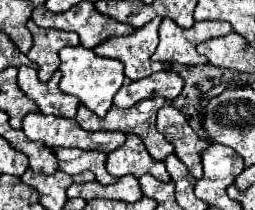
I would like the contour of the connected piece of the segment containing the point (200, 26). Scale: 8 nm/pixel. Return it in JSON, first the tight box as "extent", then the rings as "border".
{"extent":[154,18,232,64],"border":[[[164,18],[160,24],[160,44],[156,48],[154,60],[160,62],[178,62],[178,64],[206,64],[208,60],[196,52],[196,44],[226,36],[232,32],[232,26],[222,20],[194,22],[192,28],[180,28],[174,20]]]}

